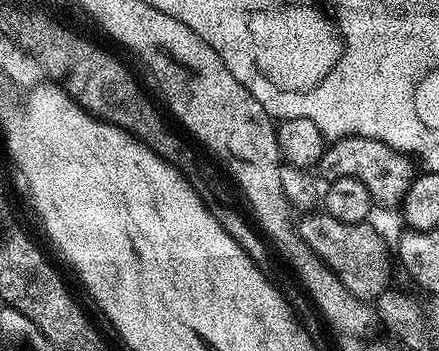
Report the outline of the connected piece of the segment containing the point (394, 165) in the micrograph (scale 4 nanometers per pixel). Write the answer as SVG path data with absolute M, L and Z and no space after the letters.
M348 136L342 140L332 141L321 156L319 172L326 181L337 180L340 176L355 178L367 186L374 205L380 208L393 208L404 201L407 190L413 184L414 161L404 152L397 152L378 140L362 136Z

